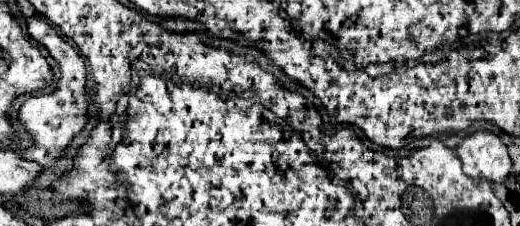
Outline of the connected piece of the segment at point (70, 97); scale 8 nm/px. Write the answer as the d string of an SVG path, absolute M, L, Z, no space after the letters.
M27 19L27 27L29 27L29 35L47 47L47 51L51 53L51 57L59 63L61 69L61 85L57 87L57 91L49 93L49 95L31 95L19 113L21 123L25 125L25 129L31 133L31 137L35 139L35 147L29 151L23 151L21 155L29 161L37 161L43 167L53 165L59 157L63 157L65 149L71 145L73 137L79 135L83 131L83 127L87 125L87 117L89 117L89 101L87 101L87 69L85 69L85 61L83 57L73 49L71 43L67 43L53 25L49 25L43 19Z

